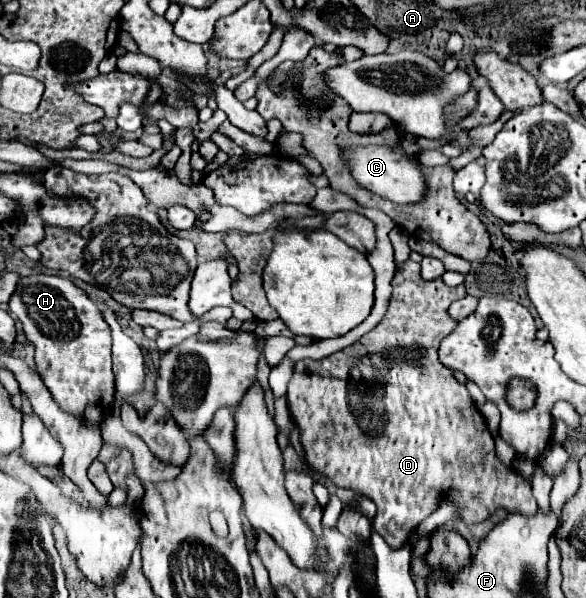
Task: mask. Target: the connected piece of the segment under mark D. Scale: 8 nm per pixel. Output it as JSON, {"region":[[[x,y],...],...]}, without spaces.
{"region":[[[406,259],[402,265],[396,265],[392,295],[382,321],[356,343],[320,361],[298,361],[294,365],[294,377],[288,383],[288,409],[292,421],[300,429],[300,441],[308,455],[308,465],[326,475],[334,485],[360,491],[372,499],[378,507],[374,529],[386,539],[386,543],[390,543],[390,547],[402,547],[410,531],[444,501],[454,503],[460,519],[472,525],[482,519],[480,501],[484,509],[490,507],[484,503],[492,499],[492,509],[502,507],[512,513],[516,487],[516,511],[528,511],[528,497],[524,497],[526,493],[522,487],[518,489],[518,485],[526,481],[518,477],[512,479],[512,471],[498,461],[494,439],[490,439],[490,431],[466,387],[438,361],[440,341],[458,325],[458,321],[448,315],[448,307],[460,297],[466,297],[464,285],[448,287],[442,279],[424,281],[420,275],[420,263]]]}

